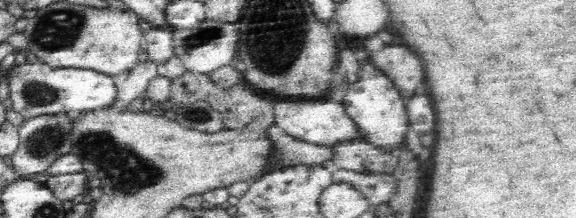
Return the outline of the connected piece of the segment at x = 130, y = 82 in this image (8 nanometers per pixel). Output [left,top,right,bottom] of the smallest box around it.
[114,58,158,109]

